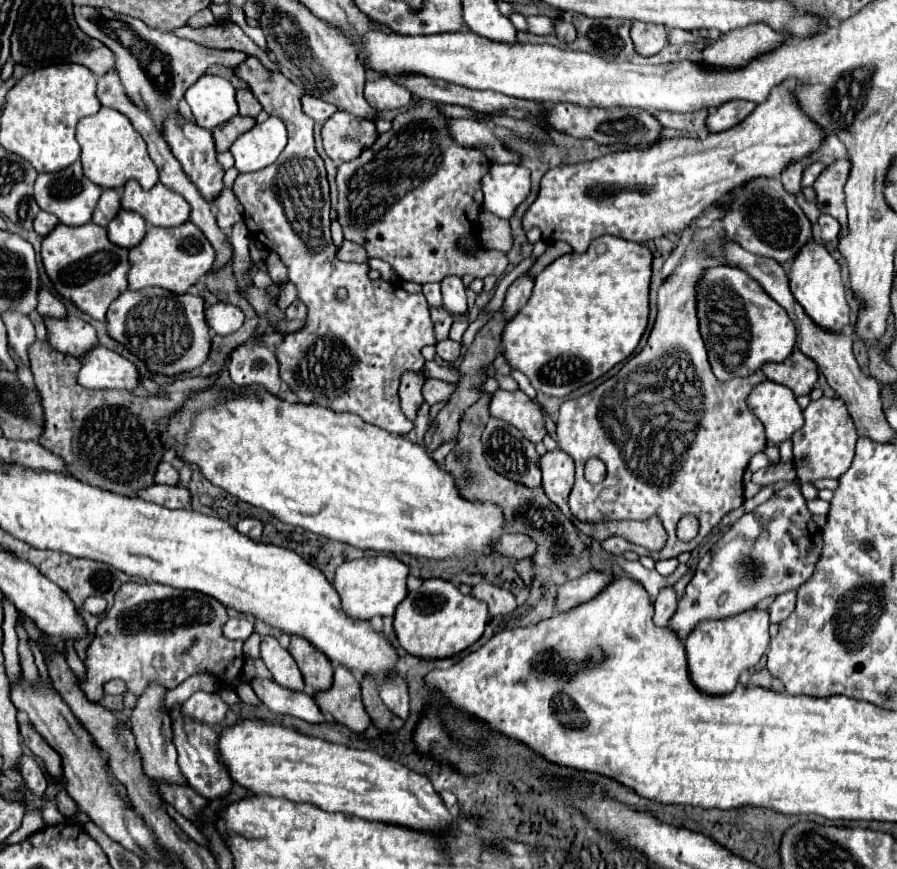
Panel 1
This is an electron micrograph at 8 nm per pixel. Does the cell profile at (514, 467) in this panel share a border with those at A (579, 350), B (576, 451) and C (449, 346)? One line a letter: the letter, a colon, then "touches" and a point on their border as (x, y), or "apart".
A: apart
B: apart
C: apart

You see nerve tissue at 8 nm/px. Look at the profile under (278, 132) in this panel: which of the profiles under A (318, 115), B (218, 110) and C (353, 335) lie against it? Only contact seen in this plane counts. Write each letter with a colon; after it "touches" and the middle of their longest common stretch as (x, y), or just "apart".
A: apart
B: apart
C: touches (282, 149)

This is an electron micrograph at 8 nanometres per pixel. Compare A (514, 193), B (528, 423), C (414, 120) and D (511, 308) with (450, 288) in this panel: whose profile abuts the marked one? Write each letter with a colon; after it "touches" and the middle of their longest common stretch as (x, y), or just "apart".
A: apart
B: apart
C: touches (451, 274)
D: apart

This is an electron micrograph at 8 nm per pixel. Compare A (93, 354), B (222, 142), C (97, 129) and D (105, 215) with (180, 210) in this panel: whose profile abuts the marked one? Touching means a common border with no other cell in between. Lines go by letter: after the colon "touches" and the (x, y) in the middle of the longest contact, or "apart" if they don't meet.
A: apart
B: apart
C: touches (139, 183)
D: touches (120, 199)

